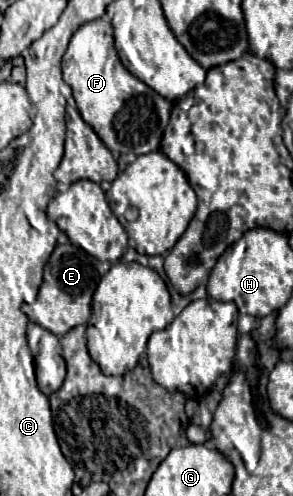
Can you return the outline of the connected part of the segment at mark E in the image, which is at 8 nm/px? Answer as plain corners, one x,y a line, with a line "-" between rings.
58,244
46,264
44,282
40,286
38,298
34,304
24,304
22,310
28,316
30,322
40,324
42,328
50,330
56,336
64,336
68,330
72,330
78,324
86,324
92,312
92,296
102,280
102,276
108,272
112,264
100,262
82,248
74,244

